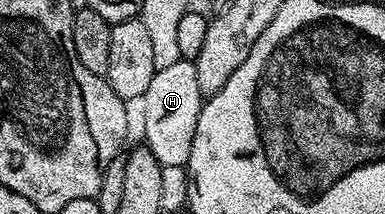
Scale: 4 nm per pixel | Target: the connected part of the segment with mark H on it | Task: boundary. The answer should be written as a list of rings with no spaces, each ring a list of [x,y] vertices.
[[[180,59],[167,68],[157,70],[154,79],[140,99],[144,114],[145,143],[165,169],[185,167],[193,148],[194,131],[204,103],[198,88],[198,74],[191,59]]]

